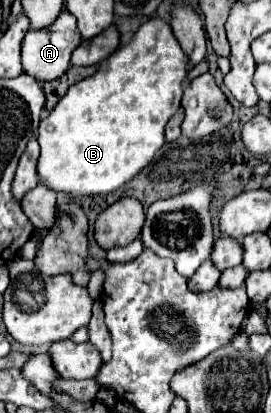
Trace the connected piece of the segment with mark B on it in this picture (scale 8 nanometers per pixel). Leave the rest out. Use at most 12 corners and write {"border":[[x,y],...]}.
{"border":[[162,18],[40,122],[38,178],[128,184],[164,144],[188,56]]}

